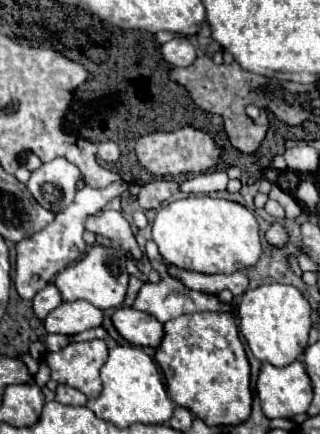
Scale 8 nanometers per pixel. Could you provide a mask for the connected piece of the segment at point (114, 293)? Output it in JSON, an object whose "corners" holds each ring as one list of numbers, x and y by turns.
{"corners":[[93,245,89,247,89,251,85,253,85,257,73,265,69,265,67,269,63,269,57,277,55,277,55,287,59,289,63,301,77,301,77,299,85,299,91,305,99,307,99,309,113,309,119,307,125,299,125,291,127,291,127,281,129,281,129,273,125,269,127,257,121,251,121,247,105,247,105,245]]}

